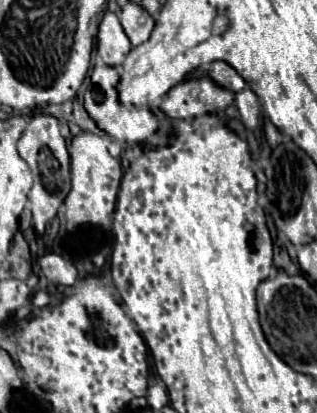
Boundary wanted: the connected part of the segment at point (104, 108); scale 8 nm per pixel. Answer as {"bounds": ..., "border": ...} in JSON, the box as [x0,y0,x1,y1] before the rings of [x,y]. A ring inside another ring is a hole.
{"bounds":[83,67,157,143],"border":[[[95,67],[91,73],[91,91],[87,91],[83,99],[83,109],[87,117],[97,125],[97,129],[121,143],[143,143],[149,135],[157,131],[157,117],[149,109],[141,107],[125,107],[119,103],[119,79],[121,69],[119,67]]]}

